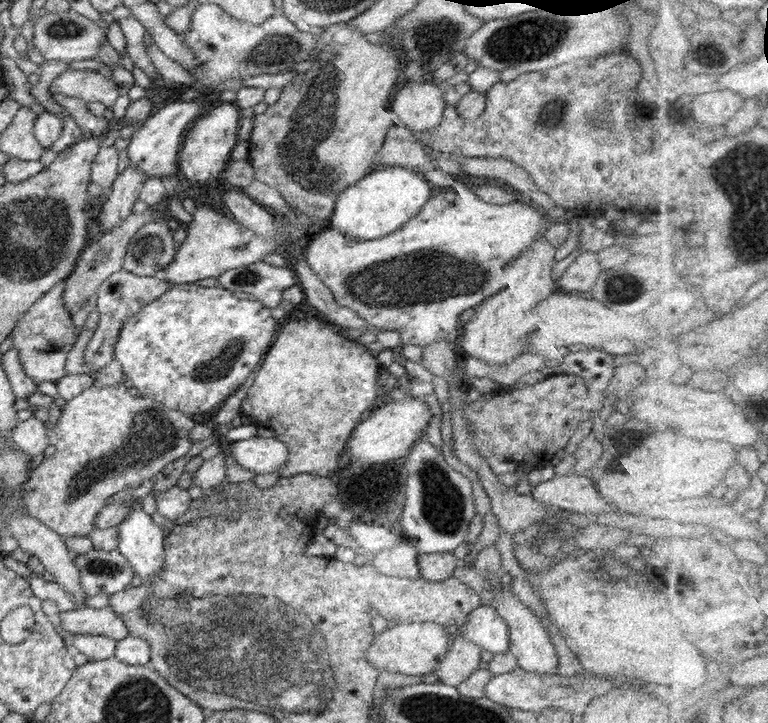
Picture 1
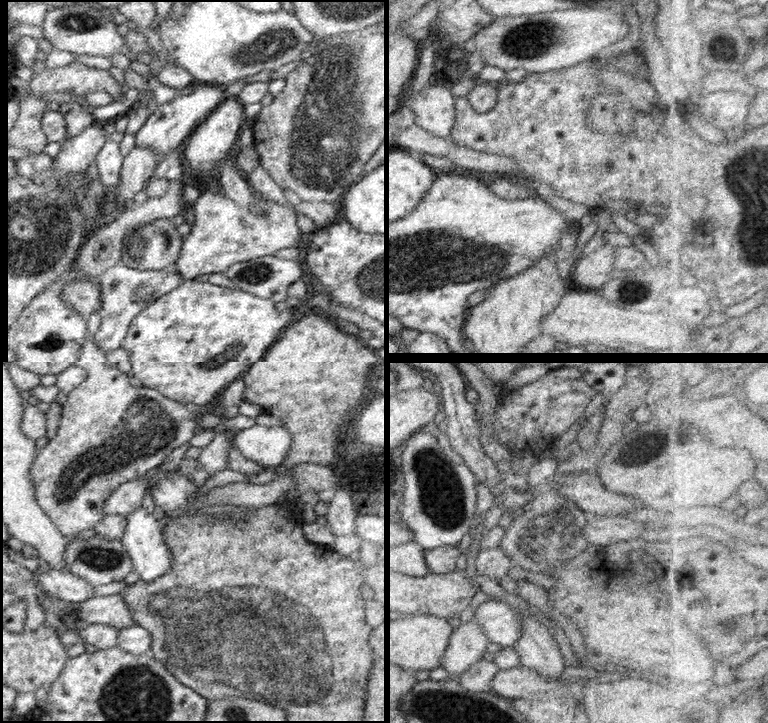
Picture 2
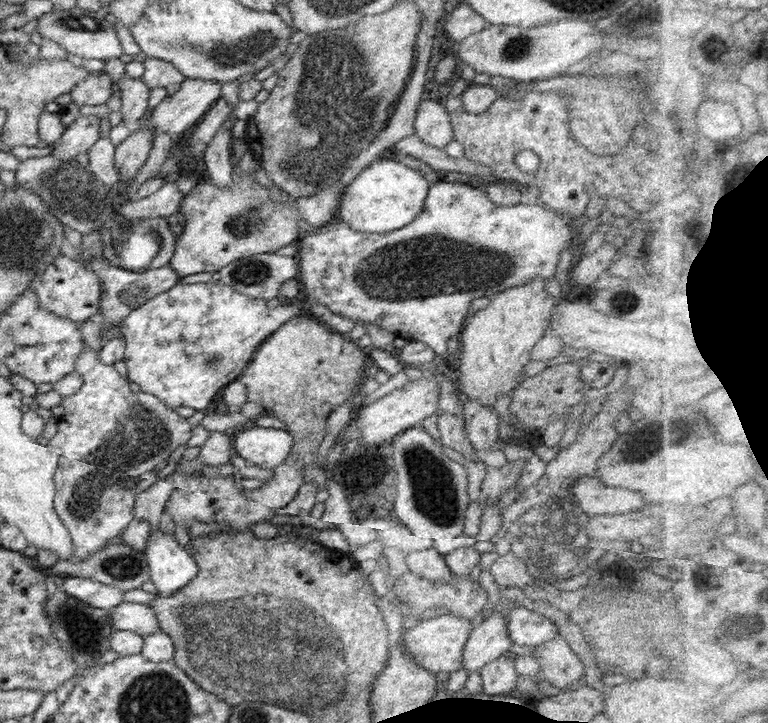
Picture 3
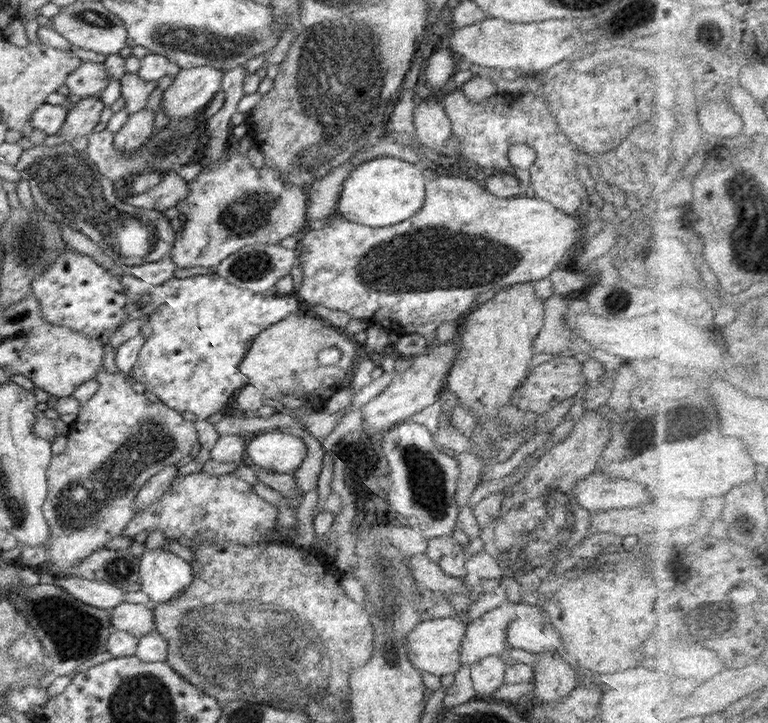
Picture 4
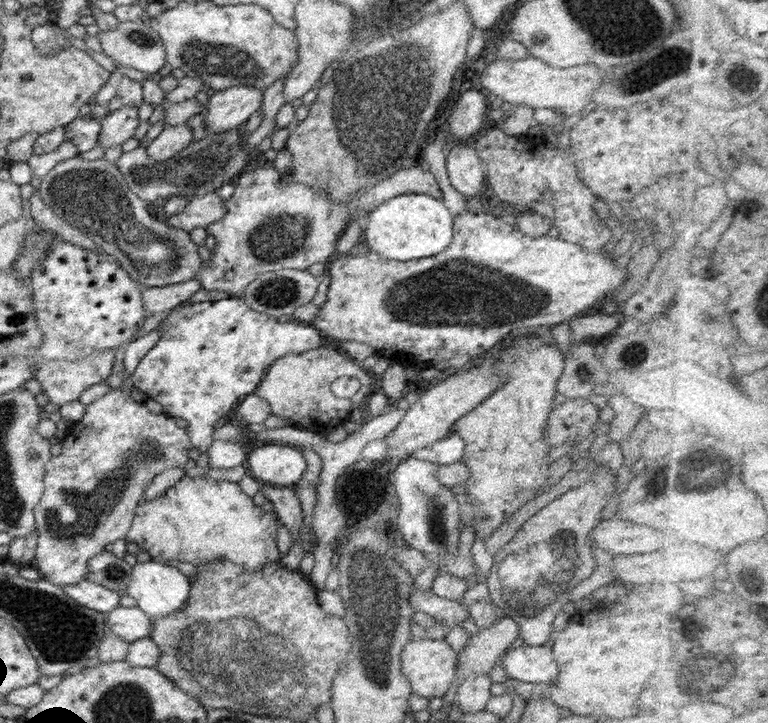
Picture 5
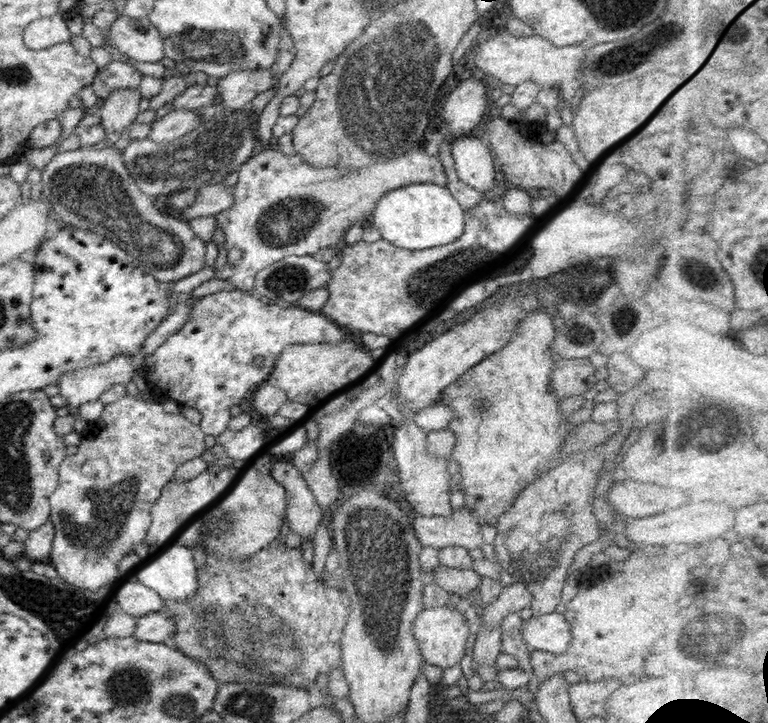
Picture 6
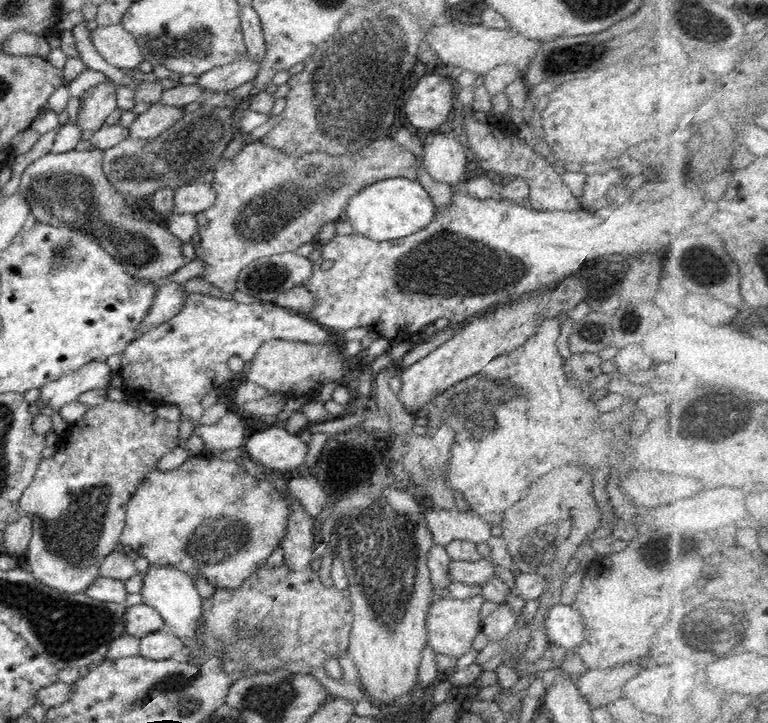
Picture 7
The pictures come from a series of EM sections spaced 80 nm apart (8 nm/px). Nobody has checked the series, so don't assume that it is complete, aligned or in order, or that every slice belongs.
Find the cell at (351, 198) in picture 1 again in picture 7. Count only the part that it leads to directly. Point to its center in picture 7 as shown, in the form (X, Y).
(393, 208)

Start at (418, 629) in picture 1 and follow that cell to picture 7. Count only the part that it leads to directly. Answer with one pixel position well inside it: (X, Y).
(452, 624)

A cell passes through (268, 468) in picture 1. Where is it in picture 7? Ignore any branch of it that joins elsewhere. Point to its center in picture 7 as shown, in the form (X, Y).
(274, 449)

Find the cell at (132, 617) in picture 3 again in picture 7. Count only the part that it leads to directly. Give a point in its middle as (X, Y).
(139, 620)

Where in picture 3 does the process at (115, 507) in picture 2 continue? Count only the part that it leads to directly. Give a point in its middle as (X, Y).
(149, 506)

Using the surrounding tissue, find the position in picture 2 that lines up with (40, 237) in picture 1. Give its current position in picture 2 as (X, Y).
(43, 232)

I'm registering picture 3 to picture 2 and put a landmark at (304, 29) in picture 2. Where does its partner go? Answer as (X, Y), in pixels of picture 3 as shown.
(292, 27)

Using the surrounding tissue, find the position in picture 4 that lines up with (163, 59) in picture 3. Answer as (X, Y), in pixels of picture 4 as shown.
(159, 51)

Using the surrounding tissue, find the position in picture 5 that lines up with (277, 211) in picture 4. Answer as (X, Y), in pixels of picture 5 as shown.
(301, 239)

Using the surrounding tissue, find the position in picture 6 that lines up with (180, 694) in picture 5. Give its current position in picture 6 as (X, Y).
(186, 671)

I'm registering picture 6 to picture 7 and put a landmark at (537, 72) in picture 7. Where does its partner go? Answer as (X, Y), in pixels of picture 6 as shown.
(568, 80)

